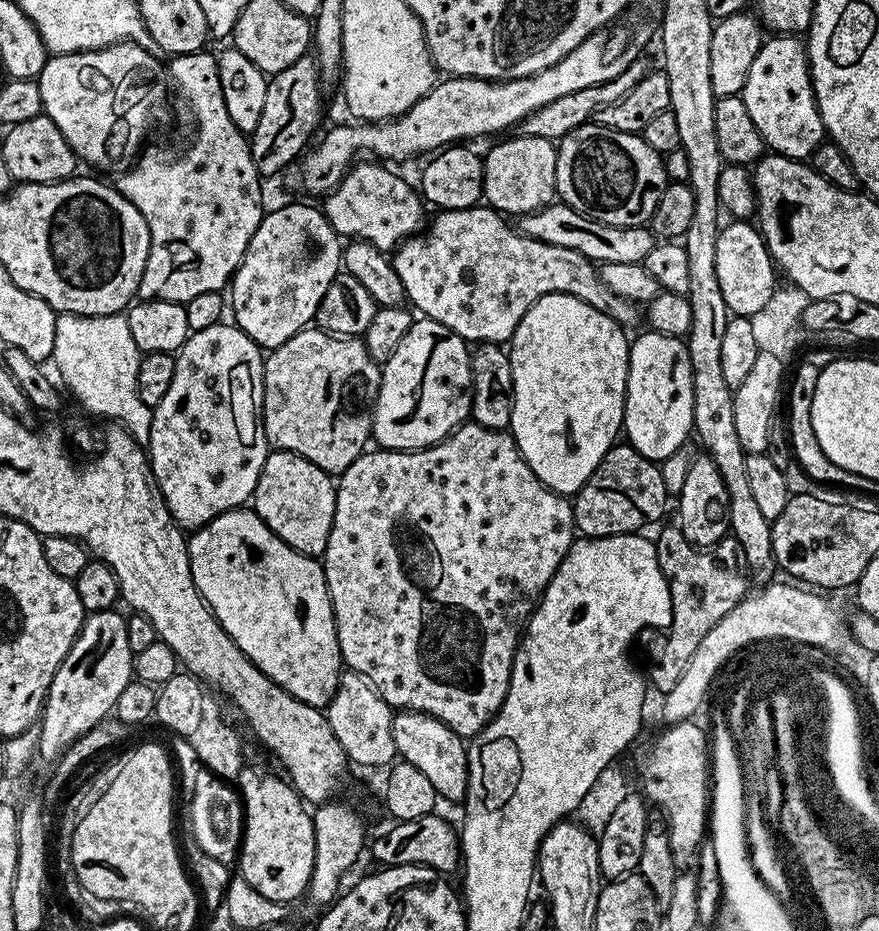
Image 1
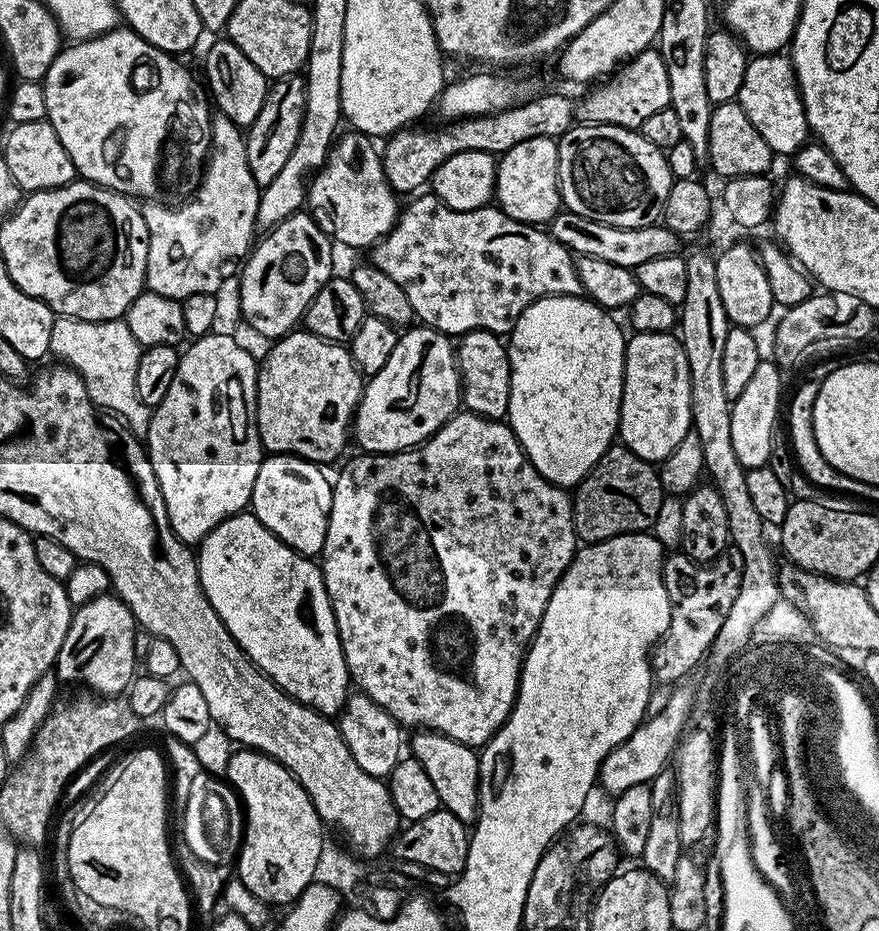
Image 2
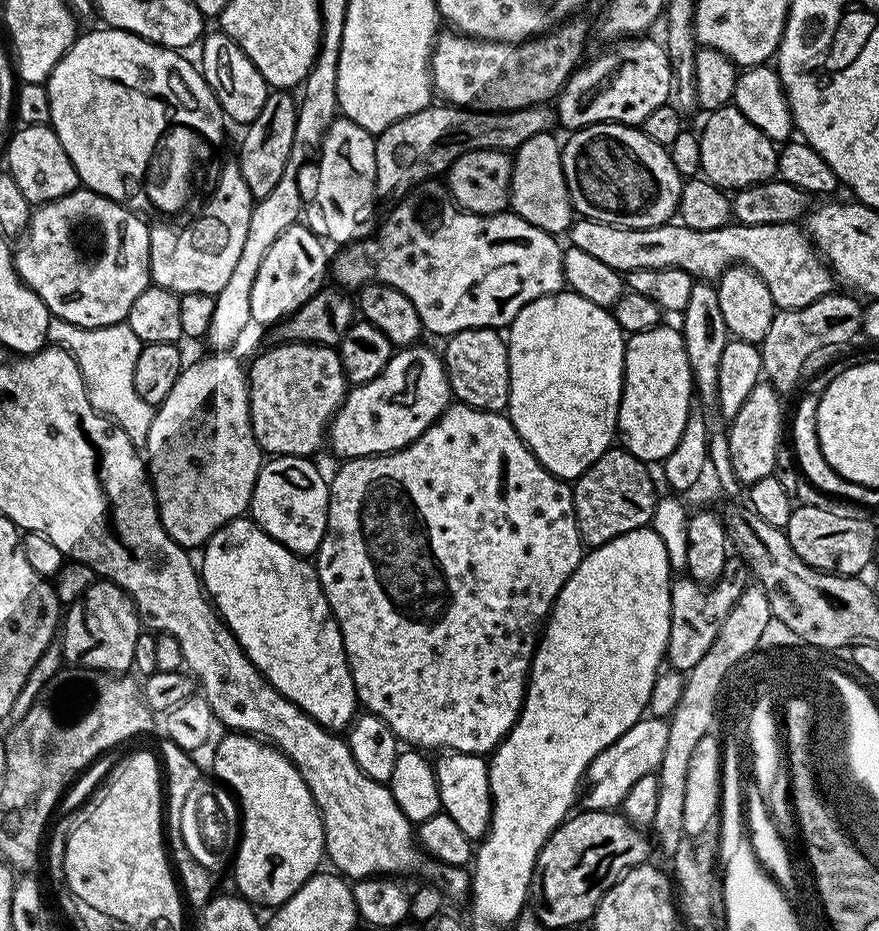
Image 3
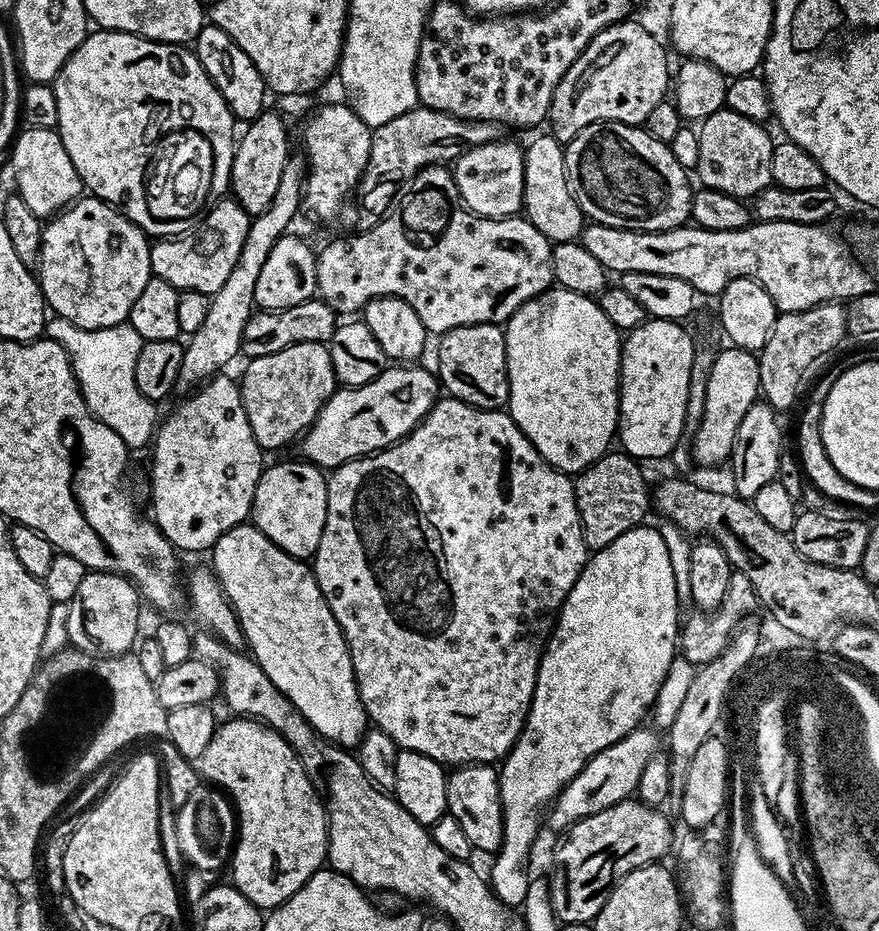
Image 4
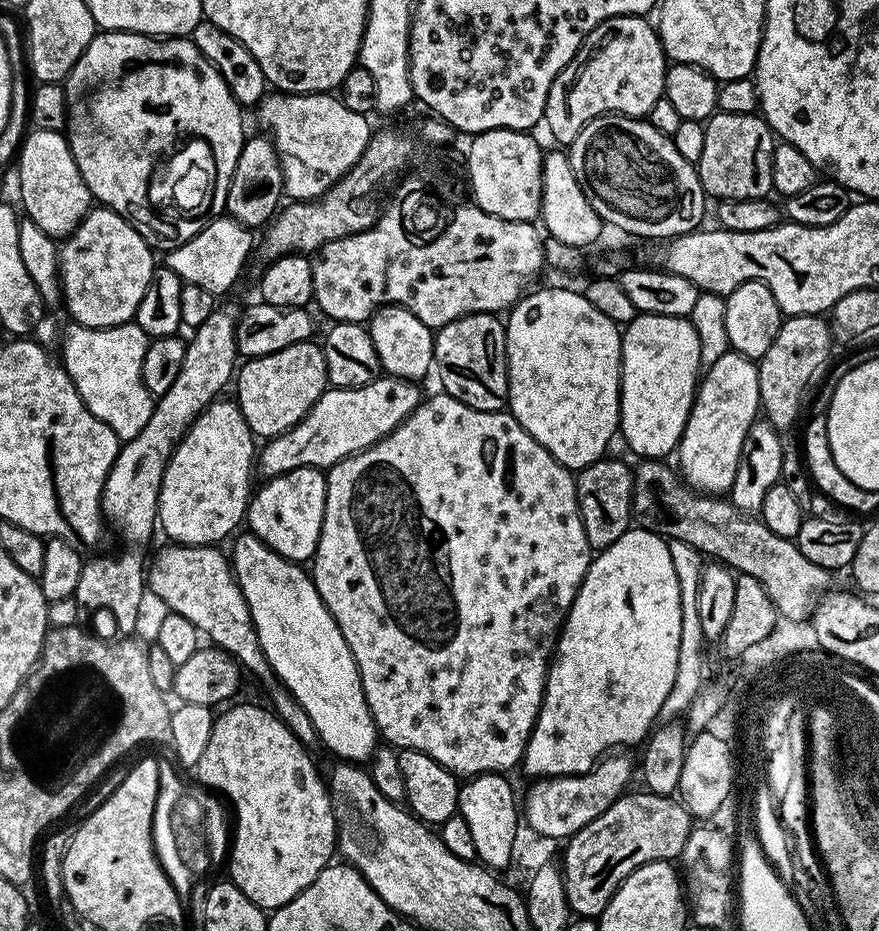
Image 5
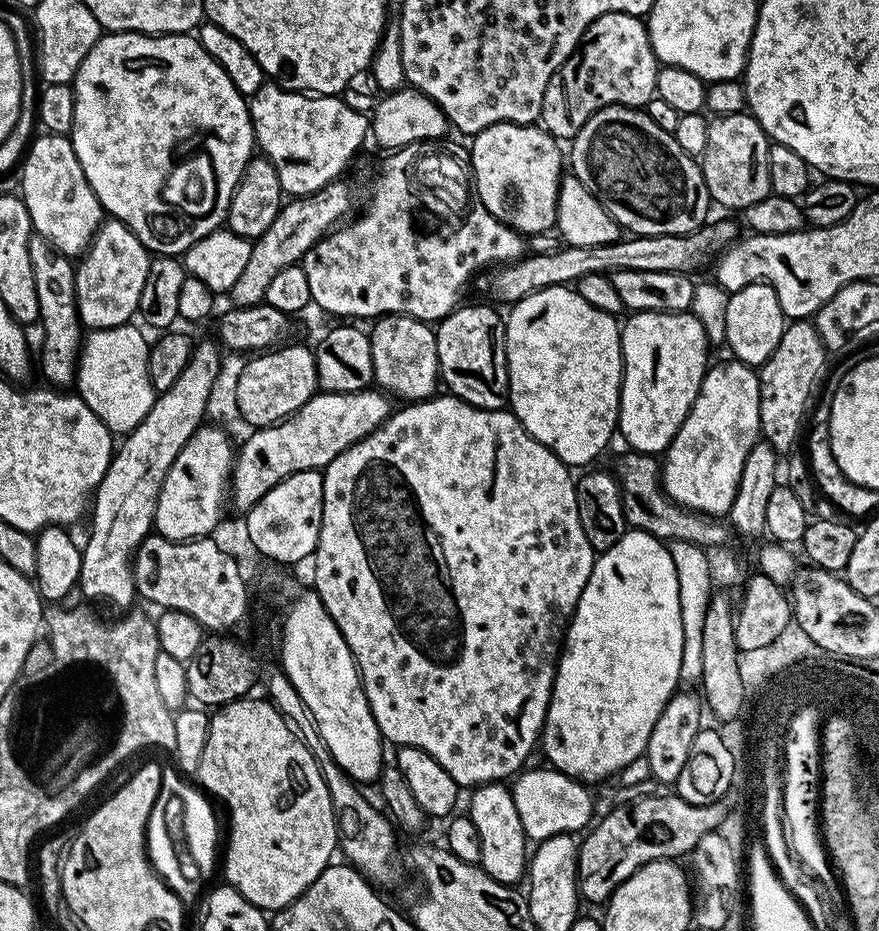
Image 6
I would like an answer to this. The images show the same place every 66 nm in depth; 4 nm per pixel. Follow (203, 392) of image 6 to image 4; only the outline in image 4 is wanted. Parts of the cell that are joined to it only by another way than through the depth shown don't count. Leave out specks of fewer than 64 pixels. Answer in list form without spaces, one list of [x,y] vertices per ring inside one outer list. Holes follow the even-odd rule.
[[[289,155],[286,166],[282,170],[282,182],[278,182],[278,194],[274,194],[274,202],[258,215],[251,217],[246,234],[246,242],[242,242],[242,254],[238,254],[238,262],[234,262],[234,270],[230,270],[230,278],[222,282],[222,286],[210,296],[210,311],[202,326],[187,337],[184,344],[182,370],[178,370],[176,392],[188,394],[201,384],[223,373],[224,368],[237,355],[241,355],[244,347],[244,331],[246,322],[252,317],[256,299],[254,286],[258,286],[258,273],[266,258],[270,258],[270,250],[280,241],[281,236],[289,231],[292,219],[296,216],[300,204],[302,208],[302,193],[306,187],[306,160],[303,155]],[[85,571],[82,583],[78,586],[78,594],[74,594],[74,598],[67,605],[67,643],[79,652],[88,652],[91,656],[123,656],[131,653],[138,640],[136,631],[140,628],[140,604],[142,605],[142,597],[136,591],[136,585],[127,577],[119,576],[117,572]]]

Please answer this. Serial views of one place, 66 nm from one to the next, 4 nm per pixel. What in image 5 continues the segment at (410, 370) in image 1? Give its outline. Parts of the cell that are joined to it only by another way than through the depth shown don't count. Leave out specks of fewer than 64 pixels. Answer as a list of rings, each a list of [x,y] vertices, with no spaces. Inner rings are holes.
[[[381,375],[379,380],[370,382],[361,388],[334,388],[329,387],[318,398],[316,403],[305,416],[300,419],[293,428],[286,430],[280,436],[271,437],[268,444],[259,449],[258,472],[264,478],[280,476],[290,470],[299,468],[319,468],[327,470],[338,461],[346,459],[364,449],[374,446],[382,438],[391,434],[397,426],[407,418],[409,414],[422,402],[422,395],[415,383],[410,380],[399,380],[397,376]]]

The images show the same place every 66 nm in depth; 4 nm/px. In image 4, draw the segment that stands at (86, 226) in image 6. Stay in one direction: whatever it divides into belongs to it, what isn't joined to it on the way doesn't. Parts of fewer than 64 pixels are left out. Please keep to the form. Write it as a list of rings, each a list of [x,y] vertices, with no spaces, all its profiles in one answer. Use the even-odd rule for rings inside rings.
[[[24,128],[10,149],[10,161],[17,174],[16,192],[39,218],[51,218],[63,212],[69,204],[81,199],[85,191],[82,178],[78,170],[74,170],[74,162],[70,162],[70,154],[66,154],[66,146],[62,146],[62,138],[56,128]]]

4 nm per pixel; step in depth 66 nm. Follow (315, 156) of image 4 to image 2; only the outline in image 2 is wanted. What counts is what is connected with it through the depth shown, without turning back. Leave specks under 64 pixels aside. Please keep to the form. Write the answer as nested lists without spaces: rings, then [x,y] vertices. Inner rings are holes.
[[[355,130],[346,132],[333,143],[332,150],[328,154],[328,163],[315,173],[306,192],[306,204],[311,215],[316,218],[316,225],[323,232],[328,233],[337,245],[345,244],[348,248],[365,248],[368,250],[379,244],[396,224],[398,215],[396,200],[398,200],[398,196],[392,191],[390,182],[386,178],[381,153],[378,148],[372,145],[375,143],[361,132]]]

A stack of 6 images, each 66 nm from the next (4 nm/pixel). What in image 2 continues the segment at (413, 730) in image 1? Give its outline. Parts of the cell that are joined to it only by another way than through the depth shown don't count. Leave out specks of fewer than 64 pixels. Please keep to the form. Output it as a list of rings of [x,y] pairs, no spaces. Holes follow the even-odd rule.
[[[420,730],[413,736],[416,737],[410,740],[411,755],[422,762],[430,782],[434,782],[441,808],[457,816],[464,824],[471,825],[480,810],[480,757],[477,749],[454,742],[454,738],[443,736],[441,732]]]

